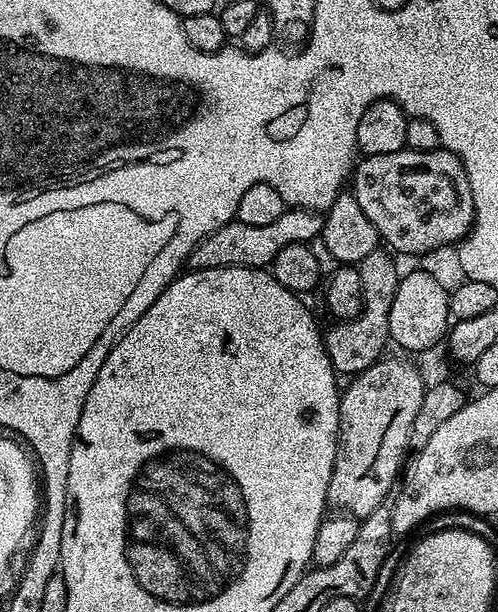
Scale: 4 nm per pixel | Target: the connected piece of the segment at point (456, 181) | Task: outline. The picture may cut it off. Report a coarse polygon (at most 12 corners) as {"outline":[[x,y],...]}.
{"outline":[[444,147],[362,156],[352,191],[381,243],[418,256],[474,227]]}

